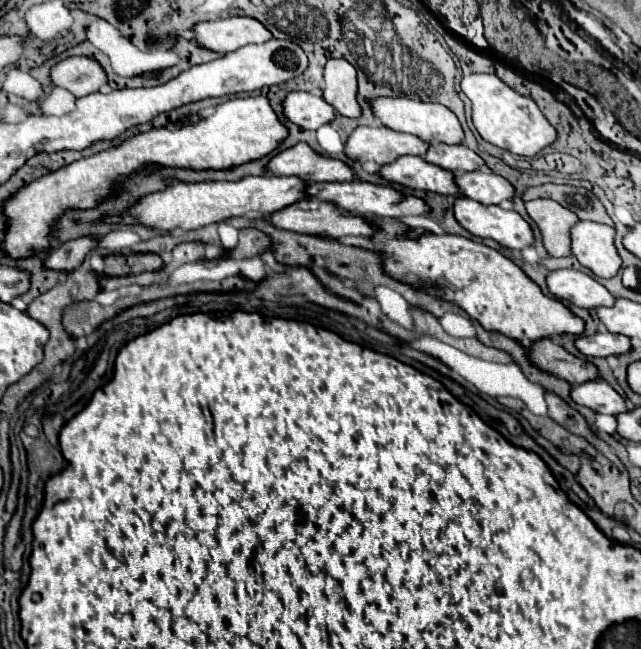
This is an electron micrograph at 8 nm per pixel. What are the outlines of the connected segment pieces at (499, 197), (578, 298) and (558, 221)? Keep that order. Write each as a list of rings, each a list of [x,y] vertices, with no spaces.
[[[465,172],[457,174],[455,182],[461,188],[461,194],[477,200],[481,204],[501,204],[503,200],[511,200],[515,196],[515,188],[509,180],[493,172]]]
[[[555,270],[547,278],[549,292],[579,308],[601,308],[615,304],[615,296],[603,284],[579,270]]]
[[[555,200],[525,202],[529,216],[537,222],[545,248],[551,256],[571,256],[571,228],[579,222],[575,212]]]

